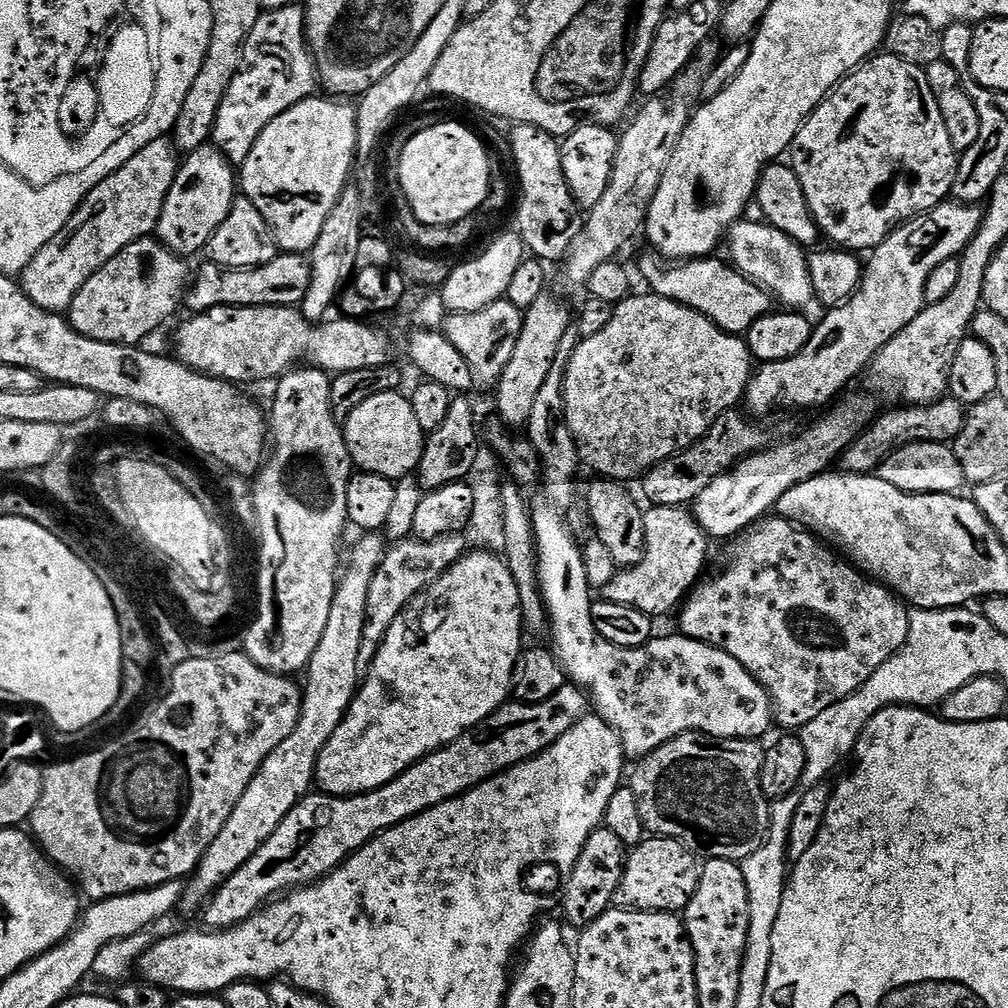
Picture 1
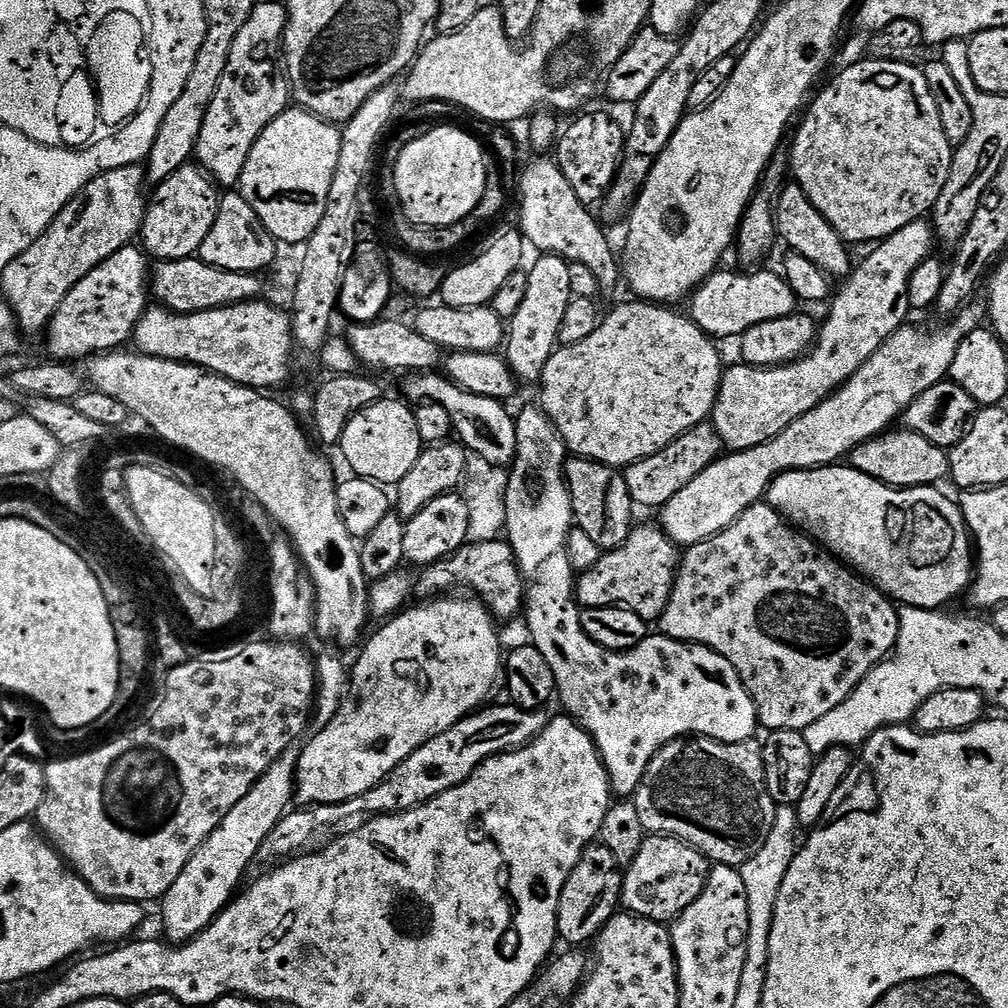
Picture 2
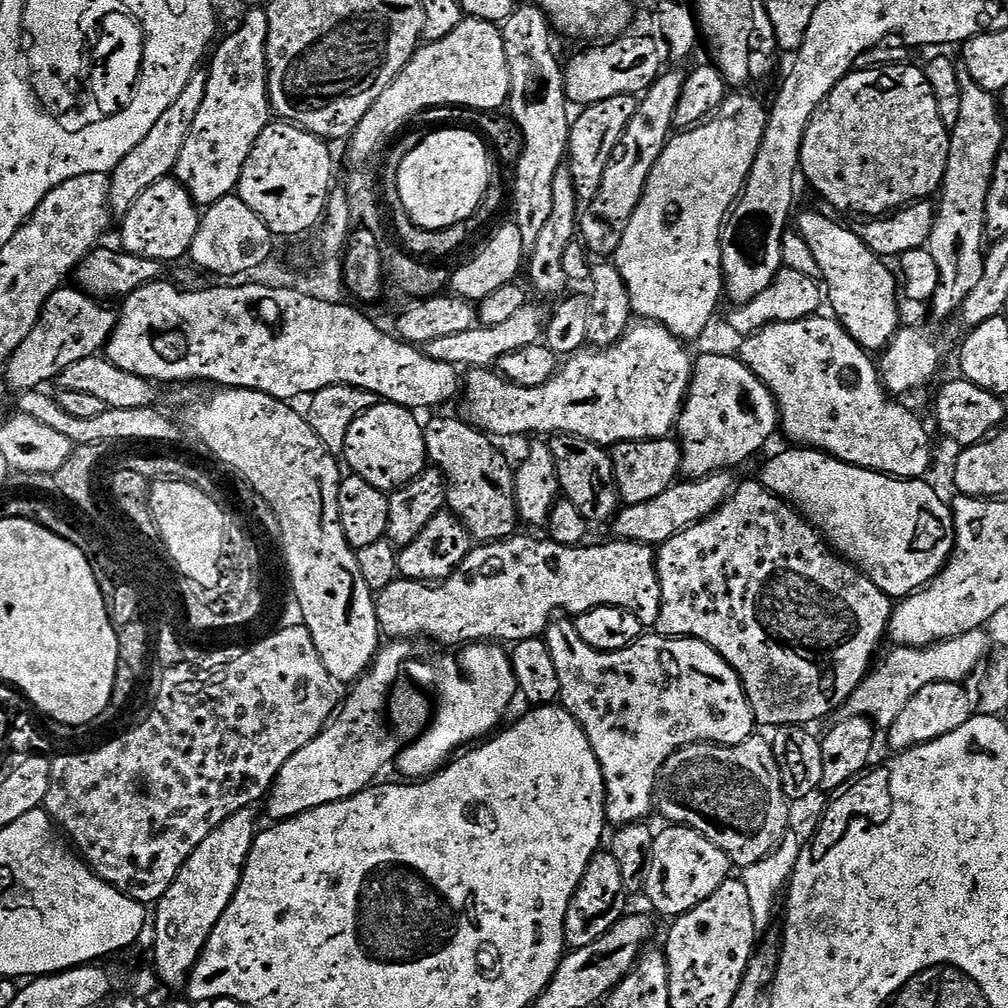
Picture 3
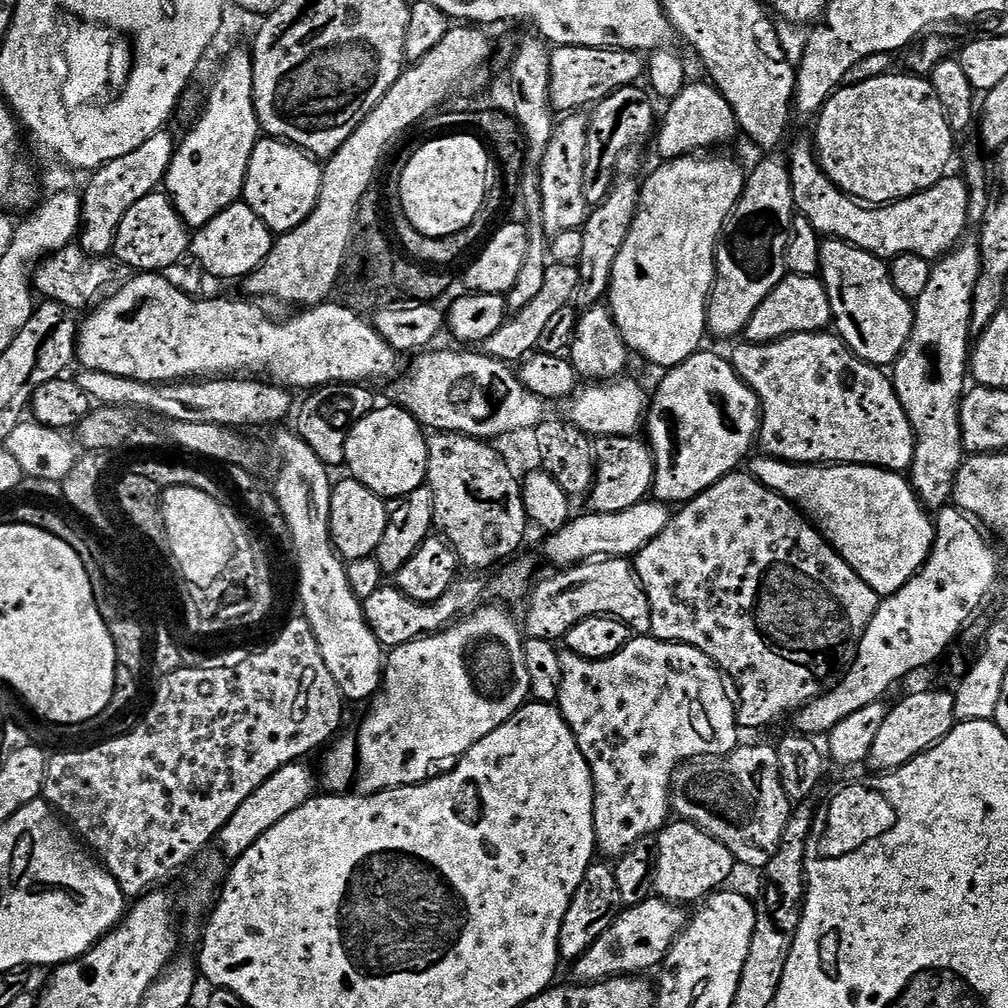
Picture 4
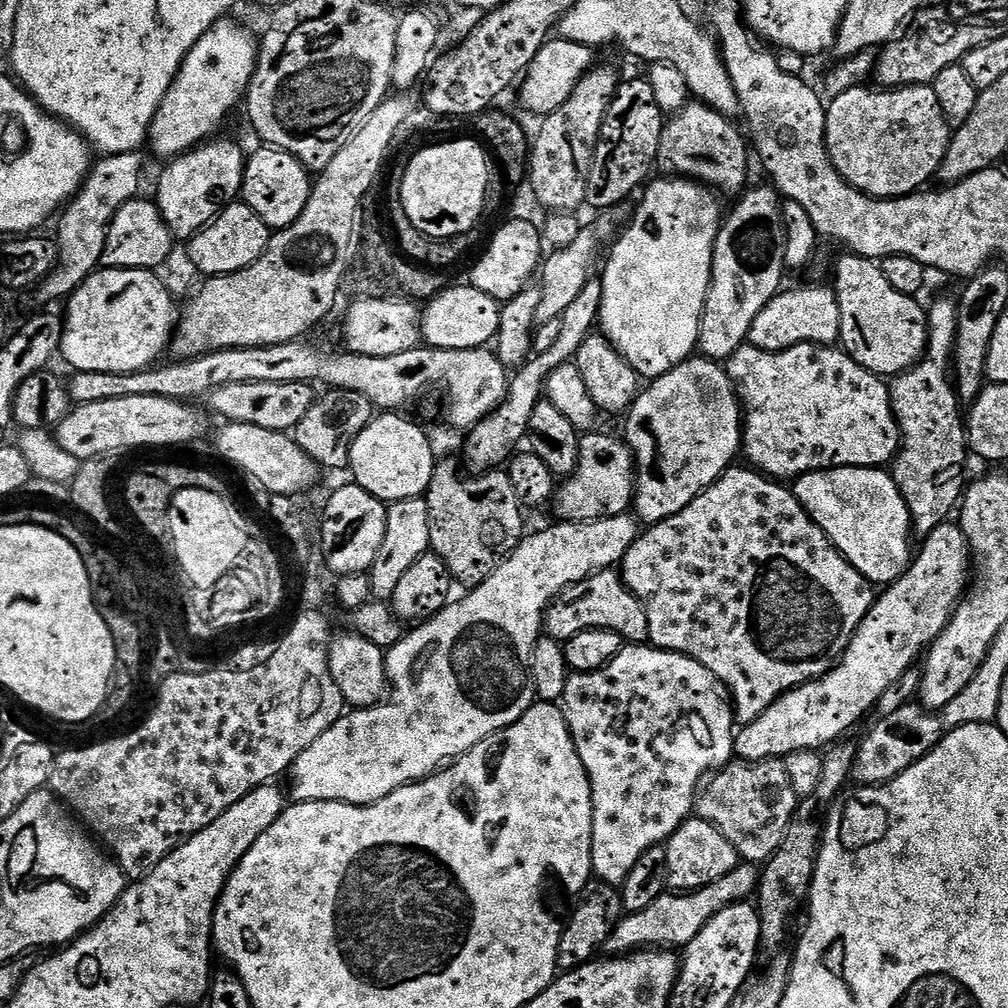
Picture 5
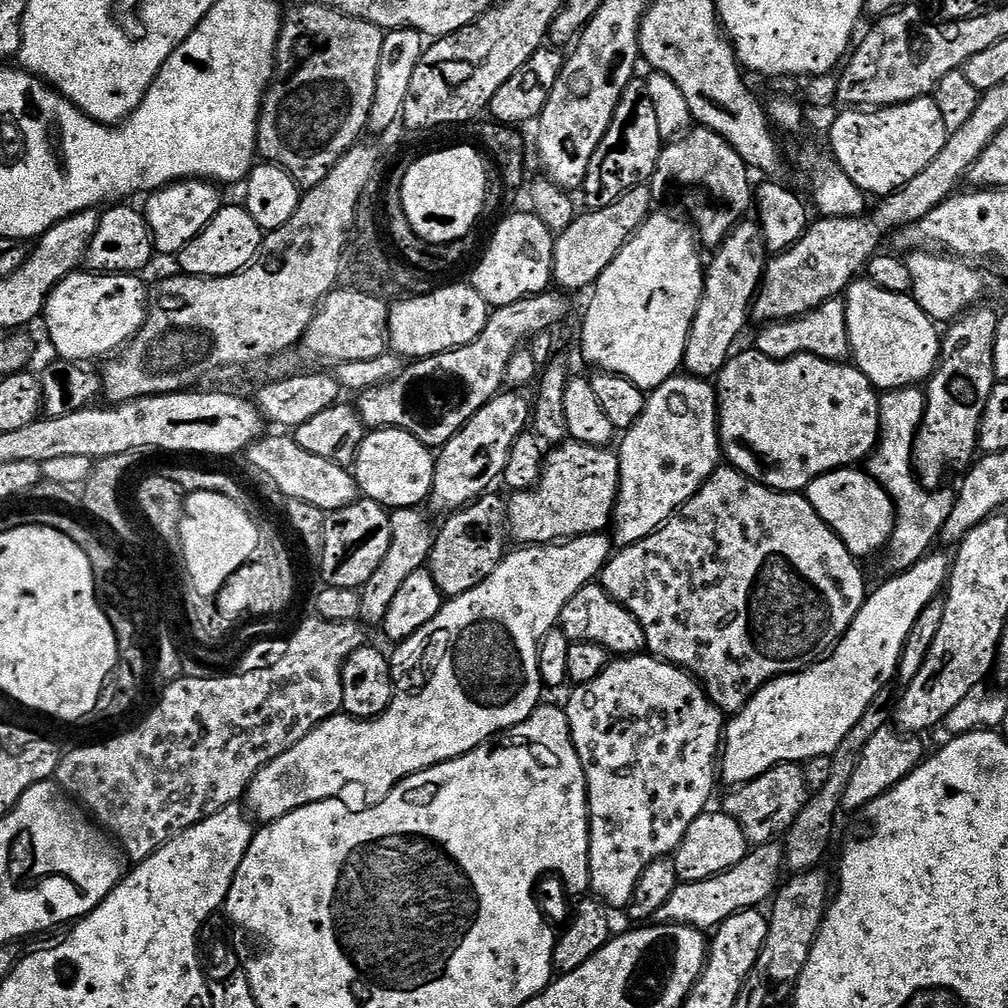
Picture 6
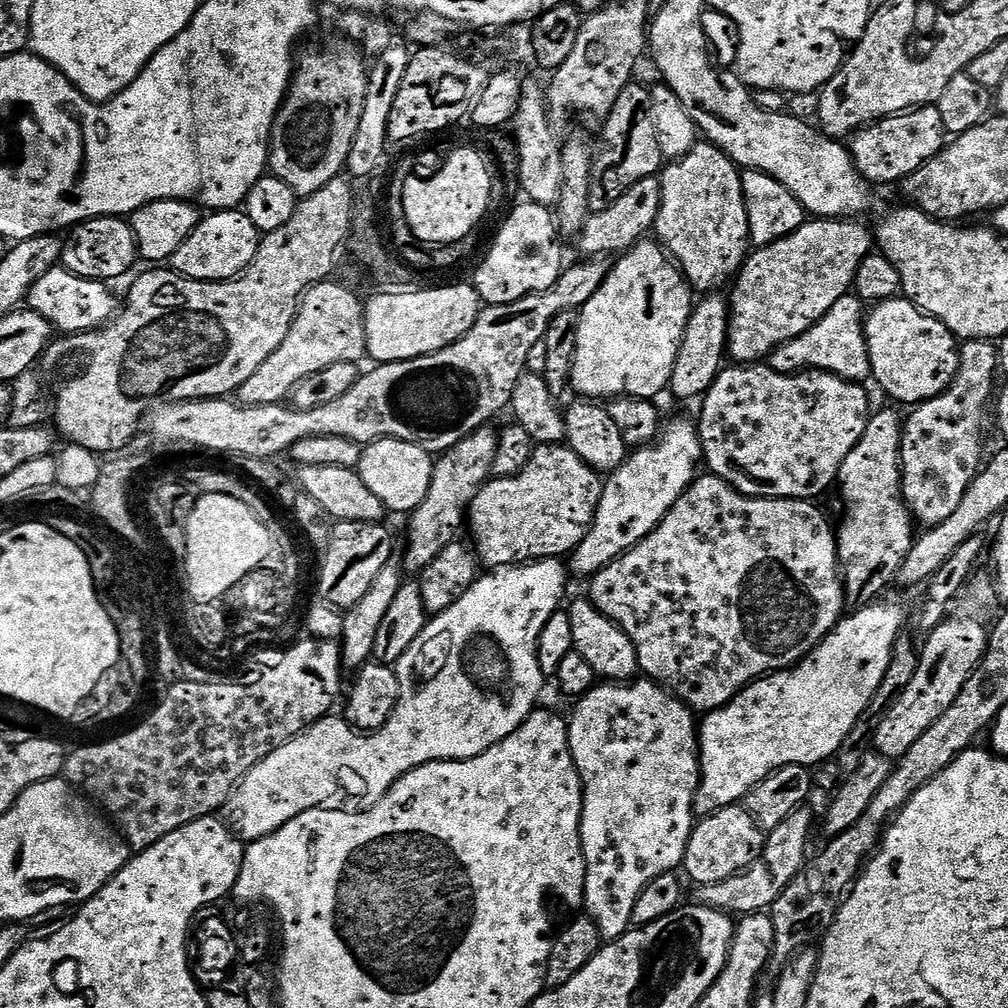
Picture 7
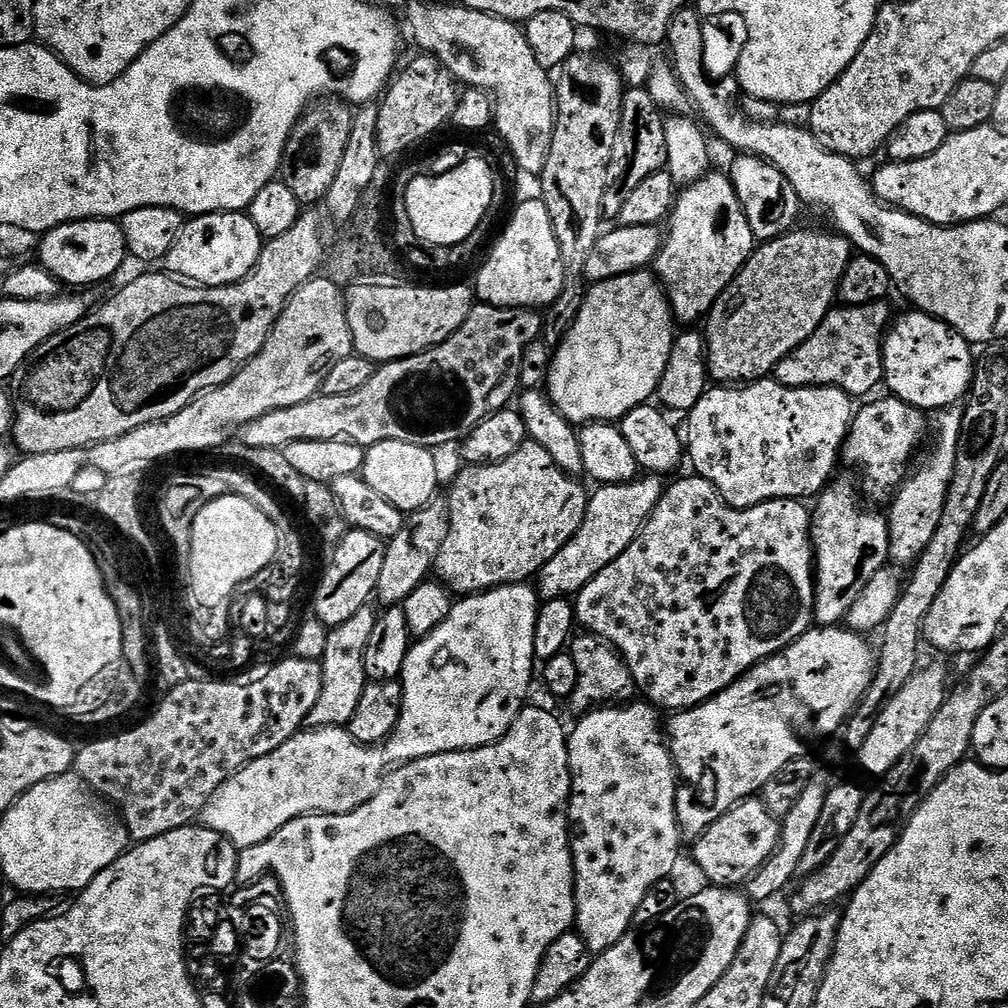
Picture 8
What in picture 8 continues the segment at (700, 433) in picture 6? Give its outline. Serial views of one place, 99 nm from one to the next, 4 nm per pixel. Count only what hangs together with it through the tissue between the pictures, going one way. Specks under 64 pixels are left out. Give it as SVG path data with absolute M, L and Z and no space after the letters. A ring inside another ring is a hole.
M648 474L643 478L625 484L601 484L595 489L597 492L589 495L586 518L578 534L574 534L574 538L570 538L570 542L566 542L566 546L562 546L562 550L558 550L558 554L554 554L554 558L550 558L550 562L546 562L538 573L541 601L575 597L599 572L606 570L606 566L610 566L610 562L614 562L614 558L618 558L630 542L634 542L648 515L664 497L666 487L661 477Z

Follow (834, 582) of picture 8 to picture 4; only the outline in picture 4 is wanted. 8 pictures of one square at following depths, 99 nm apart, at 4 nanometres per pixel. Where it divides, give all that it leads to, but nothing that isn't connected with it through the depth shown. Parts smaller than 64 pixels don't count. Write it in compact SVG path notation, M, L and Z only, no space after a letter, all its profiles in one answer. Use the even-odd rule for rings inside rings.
M961 242L948 255L940 257L932 264L926 294L922 294L922 298L914 302L916 322L912 327L908 345L904 348L903 354L896 359L890 372L892 385L902 402L902 410L906 410L912 428L916 431L916 449L910 469L912 491L919 495L921 504L929 510L943 509L952 500L956 475L966 459L960 425L960 401L966 392L964 379L967 381L970 376L972 299L974 298L974 286L980 277L980 257L979 243Z

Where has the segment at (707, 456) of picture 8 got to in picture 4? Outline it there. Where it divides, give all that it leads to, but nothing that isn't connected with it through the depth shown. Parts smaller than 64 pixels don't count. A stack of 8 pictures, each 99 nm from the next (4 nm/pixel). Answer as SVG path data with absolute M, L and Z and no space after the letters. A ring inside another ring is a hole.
M831 331L803 332L793 336L785 336L782 340L776 340L772 344L750 344L740 342L740 345L730 355L730 363L735 368L740 379L751 388L752 393L760 399L760 431L758 433L758 444L771 459L789 460L792 464L867 464L870 468L885 468L888 472L907 473L912 467L914 450L916 449L916 431L912 428L910 418L906 410L902 410L902 402L894 390L891 379L884 376L879 367L867 364L865 360L859 360L853 354L847 344L840 339L839 335Z

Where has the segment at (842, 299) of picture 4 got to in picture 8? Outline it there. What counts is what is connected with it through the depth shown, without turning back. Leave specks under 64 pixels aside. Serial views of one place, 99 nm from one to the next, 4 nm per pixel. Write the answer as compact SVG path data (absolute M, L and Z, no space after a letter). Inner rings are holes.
M919 310L897 319L884 337L884 378L887 391L917 410L939 410L959 405L972 387L974 348L949 324Z

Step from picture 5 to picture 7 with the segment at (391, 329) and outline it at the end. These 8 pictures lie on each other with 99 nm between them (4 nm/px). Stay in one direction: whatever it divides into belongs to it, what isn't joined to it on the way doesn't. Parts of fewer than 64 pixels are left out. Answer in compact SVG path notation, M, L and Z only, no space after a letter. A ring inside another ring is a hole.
M339 282L315 284L305 292L290 326L290 334L286 334L282 346L278 346L278 350L274 350L274 354L254 370L254 375L246 378L238 393L239 403L254 406L279 404L291 397L302 378L310 378L310 374L318 374L318 370L326 370L326 366L334 366L334 362L356 364L365 359L368 347L364 304L360 299L357 293Z

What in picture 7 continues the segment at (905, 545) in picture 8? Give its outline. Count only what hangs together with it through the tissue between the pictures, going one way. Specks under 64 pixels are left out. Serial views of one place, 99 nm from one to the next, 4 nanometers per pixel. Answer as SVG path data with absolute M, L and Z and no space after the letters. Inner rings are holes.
M966 340L959 345L960 361L958 362L958 370L954 374L954 378L950 382L950 386L946 386L946 390L942 390L942 394L938 394L929 400L923 400L920 404L915 405L911 409L912 412L902 424L900 434L900 474L902 477L902 499L908 504L913 517L917 521L920 520L924 526L931 526L938 522L946 522L946 518L950 518L950 514L954 514L954 510L958 510L959 504L962 503L962 494L966 494L966 490L970 486L970 482L975 478L977 472L982 467L982 459L980 460L980 431L984 428L984 411L989 411L990 405L994 400L994 388L992 392L992 379L998 376L998 348L991 340Z

